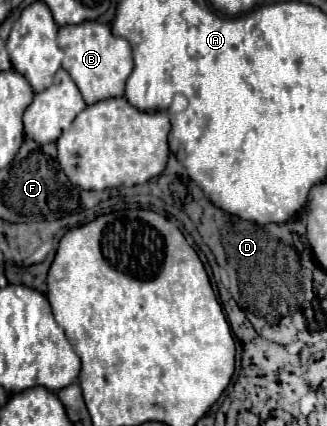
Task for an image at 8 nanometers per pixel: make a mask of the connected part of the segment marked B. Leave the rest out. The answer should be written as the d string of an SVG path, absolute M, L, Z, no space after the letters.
M85 21L81 25L61 27L57 39L59 39L61 51L65 53L61 67L71 75L87 105L123 95L125 79L133 69L131 47L127 39L115 37L109 25L103 25L99 21Z

